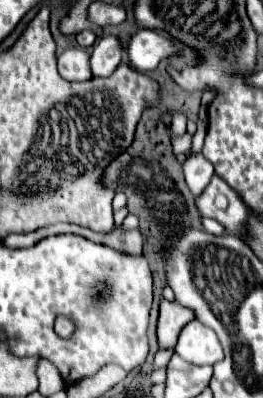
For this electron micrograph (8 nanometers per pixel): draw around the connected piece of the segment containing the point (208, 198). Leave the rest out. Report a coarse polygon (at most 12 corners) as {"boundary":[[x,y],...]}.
{"boundary":[[217,174],[195,206],[243,236],[247,206]]}

